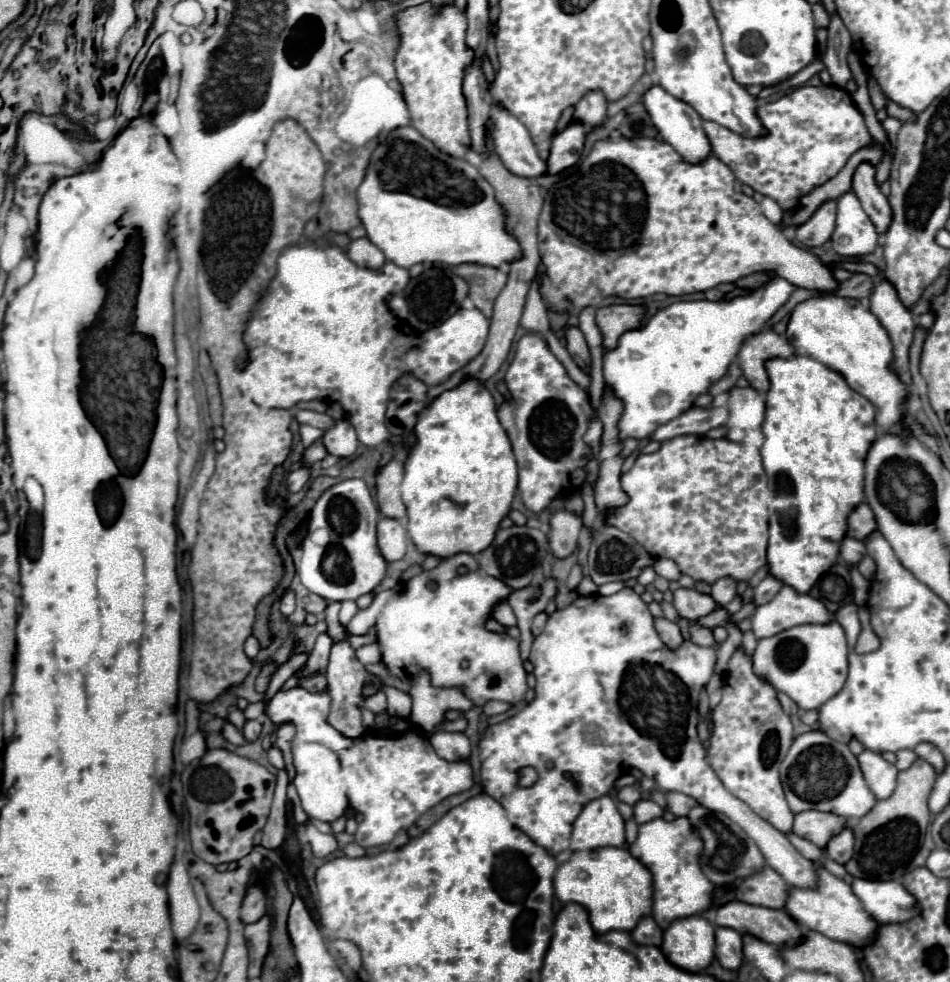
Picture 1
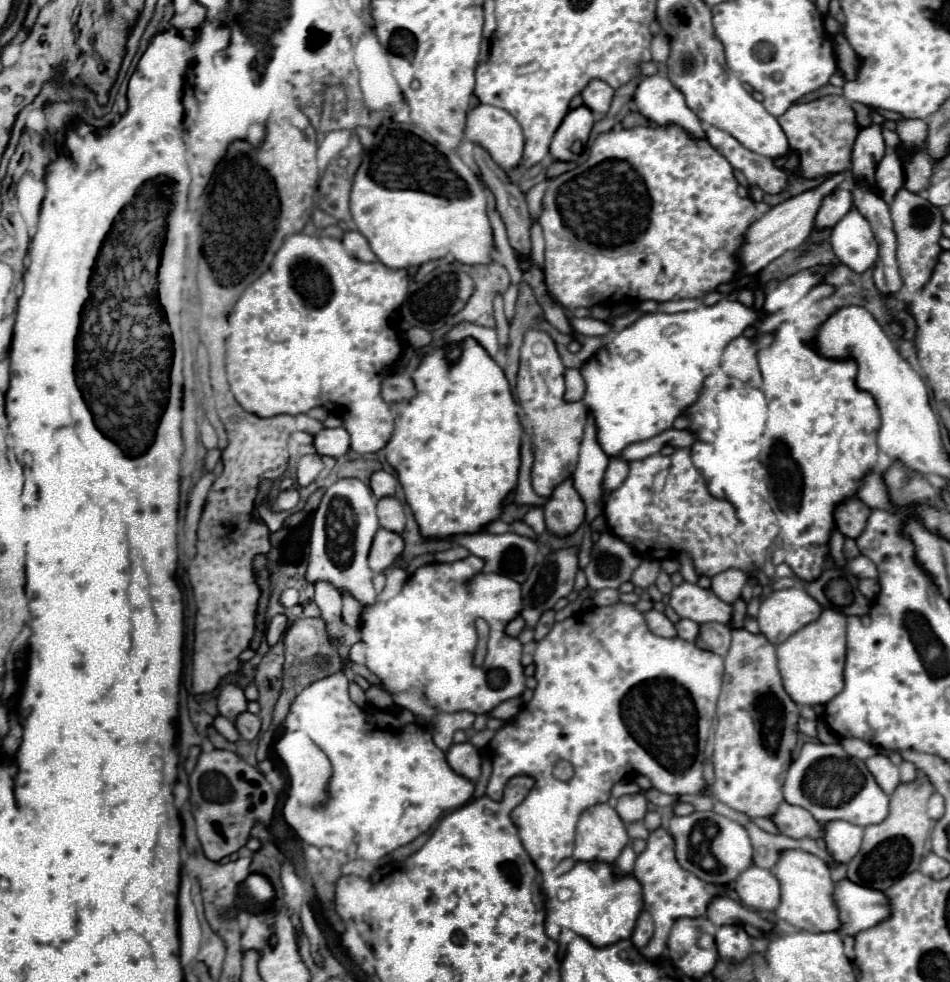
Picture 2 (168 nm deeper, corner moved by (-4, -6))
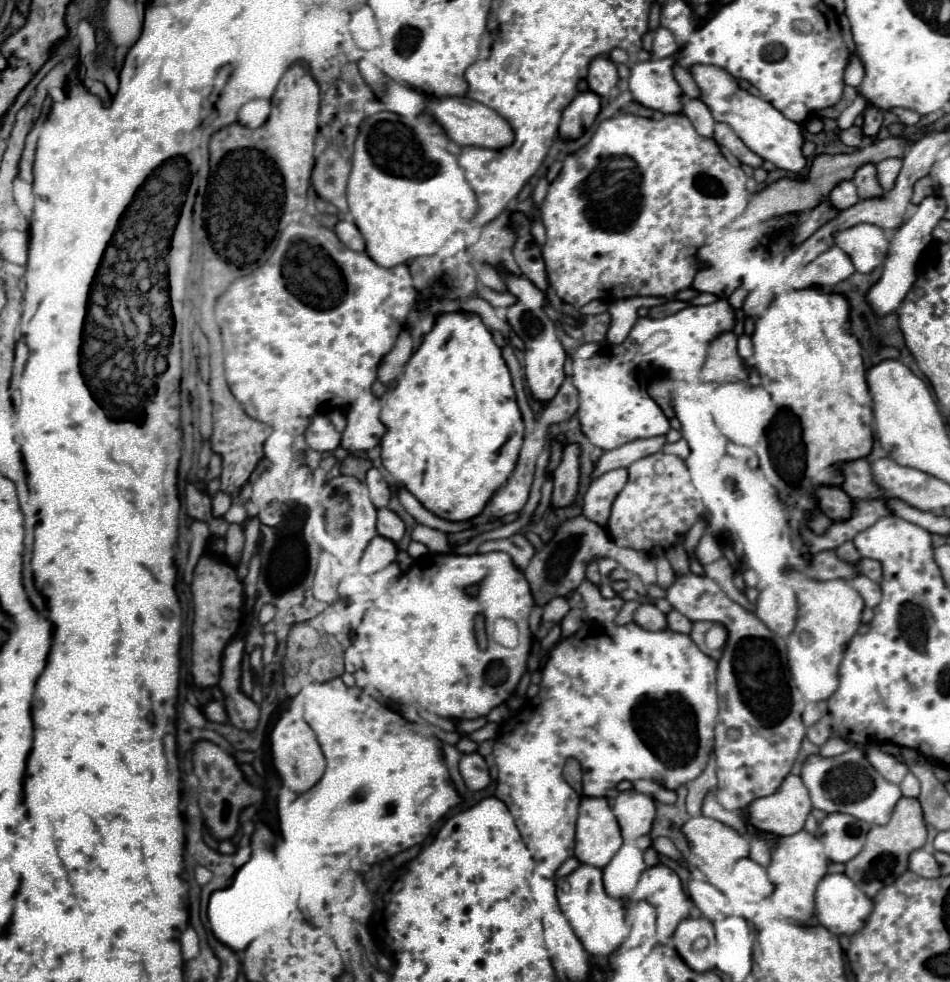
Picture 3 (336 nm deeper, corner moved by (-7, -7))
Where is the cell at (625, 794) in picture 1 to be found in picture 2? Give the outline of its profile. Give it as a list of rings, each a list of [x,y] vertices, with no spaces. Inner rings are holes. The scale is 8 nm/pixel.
[[[642,794],[622,796],[622,798],[618,798],[618,804],[616,804],[616,812],[622,816],[622,820],[626,824],[642,820],[646,810],[648,810],[648,800]]]

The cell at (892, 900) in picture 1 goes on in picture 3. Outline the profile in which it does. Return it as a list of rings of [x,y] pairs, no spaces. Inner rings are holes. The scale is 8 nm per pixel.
[[[825,875],[817,885],[815,917],[835,935],[857,933],[871,909],[873,901],[845,875]]]

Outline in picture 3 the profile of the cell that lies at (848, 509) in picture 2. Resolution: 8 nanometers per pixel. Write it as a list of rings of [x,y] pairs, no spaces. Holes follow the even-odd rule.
[[[835,485],[817,487],[815,499],[817,499],[817,507],[833,521],[847,519],[851,513],[851,507],[853,507],[851,497],[841,487],[835,487]]]

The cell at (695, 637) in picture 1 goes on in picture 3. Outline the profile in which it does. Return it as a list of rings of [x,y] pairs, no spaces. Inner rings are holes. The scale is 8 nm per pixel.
[[[675,609],[667,613],[667,627],[669,627],[669,629],[673,629],[673,631],[677,631],[677,633],[689,633],[689,631],[691,631],[691,625],[693,625],[693,623],[691,623],[685,615],[677,613]]]

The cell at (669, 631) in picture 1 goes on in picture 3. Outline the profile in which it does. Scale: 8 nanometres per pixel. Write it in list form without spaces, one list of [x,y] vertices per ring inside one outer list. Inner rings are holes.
[[[641,603],[633,613],[633,621],[647,631],[661,631],[667,627],[665,615],[653,603]]]

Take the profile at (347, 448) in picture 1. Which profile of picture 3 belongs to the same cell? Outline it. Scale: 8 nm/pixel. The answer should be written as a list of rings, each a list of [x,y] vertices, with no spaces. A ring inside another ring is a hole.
[[[315,415],[309,421],[303,437],[305,437],[307,445],[319,453],[335,451],[341,441],[341,433],[335,431],[335,427],[331,425],[331,421],[325,415]]]

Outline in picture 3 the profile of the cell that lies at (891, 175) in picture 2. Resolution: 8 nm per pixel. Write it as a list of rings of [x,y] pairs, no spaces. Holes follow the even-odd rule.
[[[883,159],[877,163],[877,179],[879,185],[889,191],[897,179],[897,173],[901,171],[901,159]]]

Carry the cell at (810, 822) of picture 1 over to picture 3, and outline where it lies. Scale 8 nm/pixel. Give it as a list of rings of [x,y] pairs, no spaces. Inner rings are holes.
[[[789,773],[789,775],[783,779],[781,787],[779,787],[775,793],[751,801],[751,803],[749,803],[745,809],[741,809],[739,813],[741,813],[741,817],[743,817],[745,821],[749,821],[749,823],[751,823],[755,829],[759,829],[759,831],[769,831],[769,833],[775,833],[775,835],[793,835],[793,833],[797,833],[797,831],[803,829],[805,819],[807,819],[807,815],[811,813],[809,791],[807,791],[807,787],[803,785],[801,777]]]

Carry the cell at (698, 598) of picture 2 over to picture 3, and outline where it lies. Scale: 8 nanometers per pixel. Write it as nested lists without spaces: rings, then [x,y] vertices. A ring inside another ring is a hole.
[[[687,573],[677,577],[667,589],[667,601],[691,621],[719,621],[727,629],[727,643],[717,665],[717,801],[725,809],[737,811],[741,805],[749,805],[753,797],[765,797],[773,793],[777,785],[781,785],[795,763],[807,731],[801,721],[805,699],[791,683],[785,639],[767,629],[765,623],[755,617],[755,613],[731,601],[725,591],[707,575]]]

